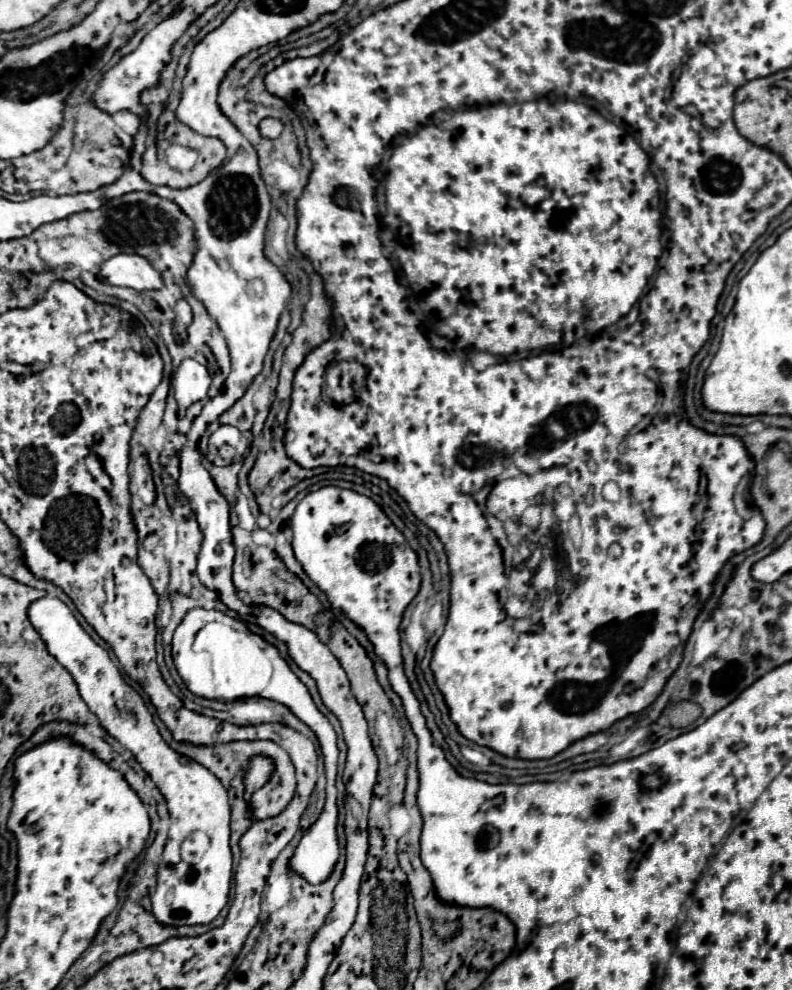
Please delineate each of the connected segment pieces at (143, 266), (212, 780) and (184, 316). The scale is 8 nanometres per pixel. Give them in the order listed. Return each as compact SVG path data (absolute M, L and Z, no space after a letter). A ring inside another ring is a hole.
M118 254L106 260L98 272L102 282L112 286L133 288L137 291L160 290L164 288L160 272L138 254Z
M44 596L36 602L30 604L28 608L28 620L34 626L34 630L42 636L48 652L72 674L74 682L78 684L80 696L82 700L88 704L88 708L98 716L100 724L106 728L106 732L116 738L122 746L126 746L134 758L140 762L140 766L144 768L144 772L152 778L152 782L160 788L160 792L166 798L168 804L168 812L172 816L172 824L170 824L170 832L168 832L168 842L164 848L164 858L162 864L158 868L158 888L156 894L152 898L152 914L156 918L158 924L162 926L196 926L196 924L210 924L220 910L228 904L228 894L230 894L230 882L233 879L233 856L228 844L230 840L230 817L231 808L228 804L228 794L226 788L220 784L220 780L204 766L200 766L198 762L174 752L164 738L160 736L152 714L148 712L148 708L144 706L144 700L140 698L140 694L128 686L124 682L124 678L120 676L120 670L114 666L112 658L108 656L108 652L98 646L86 632L84 628L78 624L78 620L72 616L72 612L68 610L68 606L52 596ZM196 830L204 830L210 836L210 848L204 854L204 858L200 860L200 864L186 864L180 858L180 844Z
M178 300L174 310L176 310L176 324L178 324L180 328L188 326L188 324L190 324L190 320L192 320L192 310L190 310L188 302L186 302L186 300Z

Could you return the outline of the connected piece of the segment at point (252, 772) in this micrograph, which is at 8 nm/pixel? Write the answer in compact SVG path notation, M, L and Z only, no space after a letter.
M256 756L254 760L250 760L246 768L246 776L244 776L246 798L250 798L250 794L258 790L270 778L270 774L272 774L272 760L266 760L262 756Z

